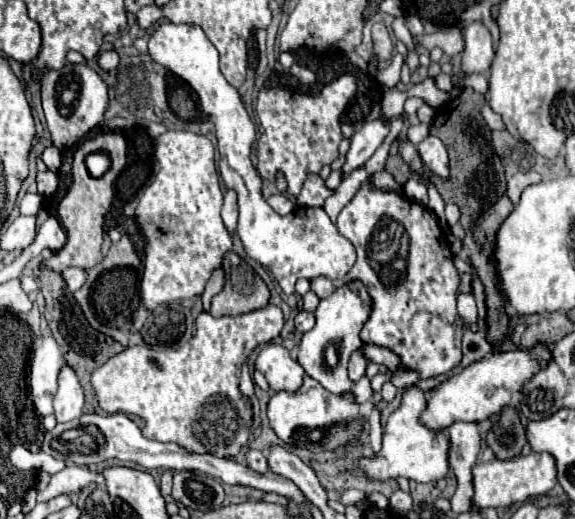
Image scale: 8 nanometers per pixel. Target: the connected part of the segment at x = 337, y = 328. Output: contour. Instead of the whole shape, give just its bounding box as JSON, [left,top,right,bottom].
[298,282,372,394]

